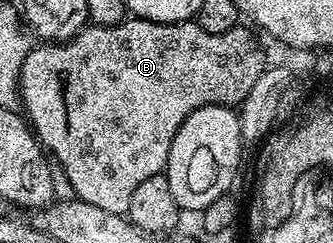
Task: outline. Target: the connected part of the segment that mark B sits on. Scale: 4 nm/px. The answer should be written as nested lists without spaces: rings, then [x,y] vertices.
[[[125,18],[118,26],[86,26],[73,40],[66,40],[62,44],[44,42],[33,47],[28,53],[25,61],[22,62],[20,76],[20,98],[22,101],[22,112],[26,117],[31,129],[36,134],[37,140],[54,159],[61,164],[65,171],[66,178],[75,192],[75,199],[90,202],[90,206],[98,206],[101,210],[110,210],[110,214],[125,215],[130,206],[130,194],[138,190],[140,182],[146,182],[146,178],[161,175],[167,169],[170,146],[174,142],[174,134],[186,122],[186,118],[194,110],[222,104],[225,106],[239,106],[250,90],[254,82],[261,78],[266,69],[264,52],[260,44],[244,29],[244,26],[237,26],[226,30],[226,34],[206,34],[202,26],[197,24],[195,19],[174,22],[173,24],[159,24],[139,18]]]

